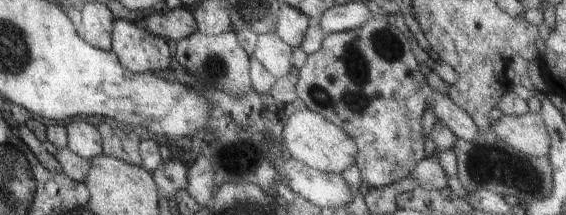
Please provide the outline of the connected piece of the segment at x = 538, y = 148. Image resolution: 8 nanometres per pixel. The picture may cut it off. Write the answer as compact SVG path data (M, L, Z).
M539 112L499 116L489 123L488 130L522 154L541 157L548 153L550 141Z

